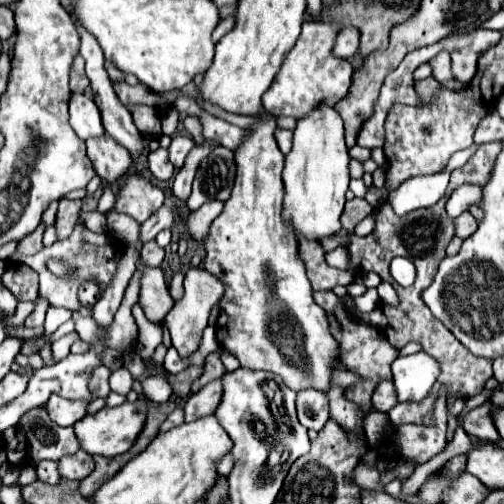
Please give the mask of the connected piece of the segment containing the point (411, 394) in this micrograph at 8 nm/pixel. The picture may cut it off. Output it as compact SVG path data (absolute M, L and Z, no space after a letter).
M425 351L395 359L391 365L391 371L393 371L395 395L397 395L397 401L401 403L423 401L441 373L439 363Z

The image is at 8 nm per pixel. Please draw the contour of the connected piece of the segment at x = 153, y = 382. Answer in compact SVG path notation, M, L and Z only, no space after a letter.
M147 377L141 385L143 385L145 395L147 395L151 401L155 401L155 403L167 401L167 399L171 397L171 393L173 393L173 391L171 391L171 385L165 383L163 377Z

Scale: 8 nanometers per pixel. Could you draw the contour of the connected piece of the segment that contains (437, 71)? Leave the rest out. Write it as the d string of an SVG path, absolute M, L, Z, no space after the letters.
M439 51L433 59L429 59L429 65L433 69L433 77L437 81L447 81L453 79L451 75L451 57L447 51Z

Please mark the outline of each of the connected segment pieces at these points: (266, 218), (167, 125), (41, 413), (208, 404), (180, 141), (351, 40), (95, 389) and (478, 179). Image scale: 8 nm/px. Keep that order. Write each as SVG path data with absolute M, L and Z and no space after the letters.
M261 117L249 131L251 135L239 145L235 151L237 161L237 177L231 191L231 197L225 201L223 211L213 221L209 237L205 241L205 259L203 267L221 279L225 285L225 293L219 301L219 345L235 355L241 361L241 367L263 369L277 373L283 383L293 389L301 391L305 387L327 391L331 373L337 363L337 341L329 333L329 323L325 311L313 301L311 283L305 275L305 267L297 257L297 239L291 233L289 223L283 223L281 209L283 209L283 153L277 147L273 137L277 129L275 117Z
M169 109L166 113L166 116L161 117L161 126L162 126L162 133L165 135L172 136L177 129L177 125L179 122L179 114L175 109Z
M35 407L33 411L27 411L21 419L21 425L25 425L29 435L29 461L33 465L43 459L57 461L81 449L73 427L57 427L47 417L45 407Z
M221 379L207 383L201 391L191 395L183 407L185 411L185 423L197 421L201 417L207 417L215 413L217 403L221 401Z
M175 135L173 137L173 141L171 141L171 145L169 145L169 159L171 159L171 163L179 169L179 167L183 167L183 163L185 163L185 157L187 157L187 153L193 149L193 139L191 137L185 137L185 135Z
M345 27L337 35L337 43L333 47L333 55L347 59L347 57L355 55L357 47L359 47L359 31L355 27Z
M99 365L91 371L91 377L89 377L89 391L93 397L107 397L109 395L109 379L111 371L105 367L105 365Z
M499 141L481 145L479 151L477 151L463 167L459 167L459 169L455 169L455 171L451 173L451 181L449 181L447 195L449 195L451 191L455 191L455 189L457 189L459 185L463 185L463 183L479 183L479 185L481 185L481 183L487 183L499 151L501 151L501 143L499 143Z

